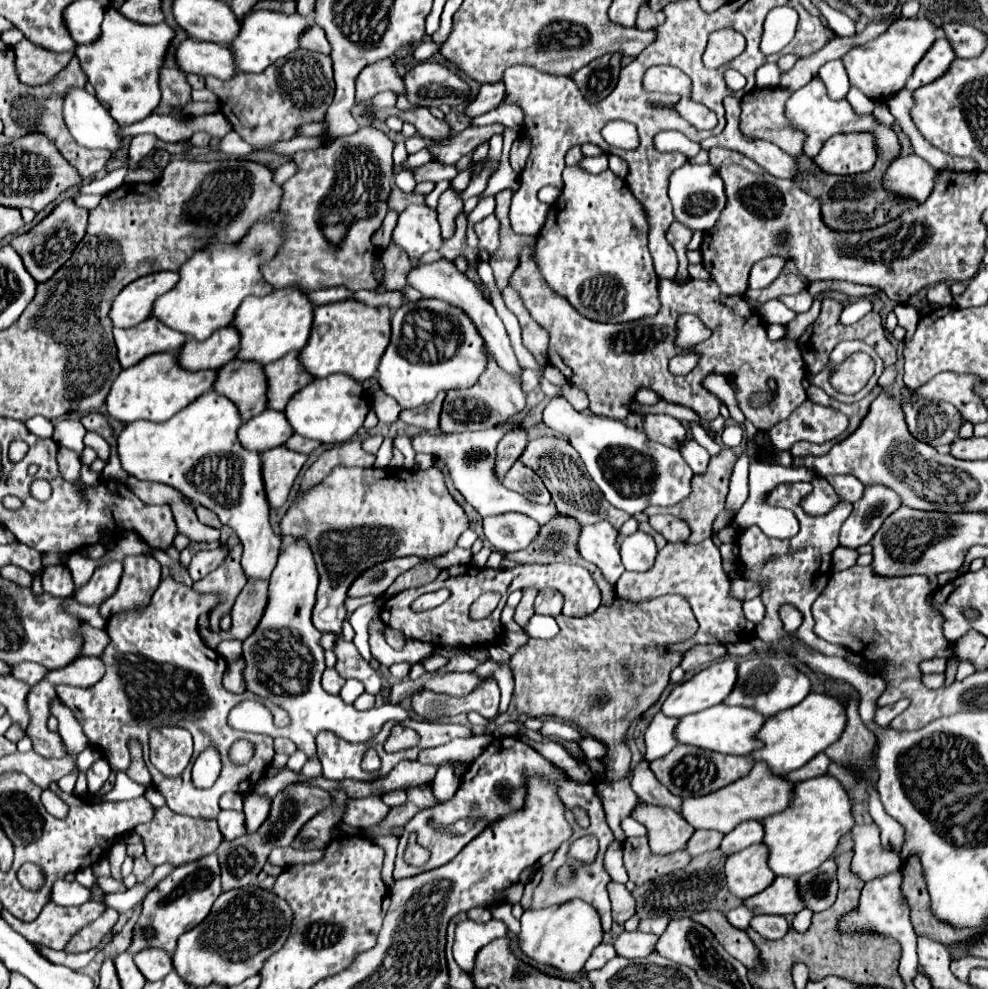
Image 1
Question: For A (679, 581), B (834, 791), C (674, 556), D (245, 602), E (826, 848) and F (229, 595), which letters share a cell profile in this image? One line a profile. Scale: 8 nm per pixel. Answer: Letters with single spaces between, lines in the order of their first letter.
A C
B E
D
F

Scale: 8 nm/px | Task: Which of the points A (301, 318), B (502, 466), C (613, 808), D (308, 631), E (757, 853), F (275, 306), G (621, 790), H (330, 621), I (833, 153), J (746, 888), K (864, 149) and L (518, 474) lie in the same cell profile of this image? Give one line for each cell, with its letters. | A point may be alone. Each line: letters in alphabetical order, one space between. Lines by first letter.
A F
B
C G
D
E J
H
I K
L

